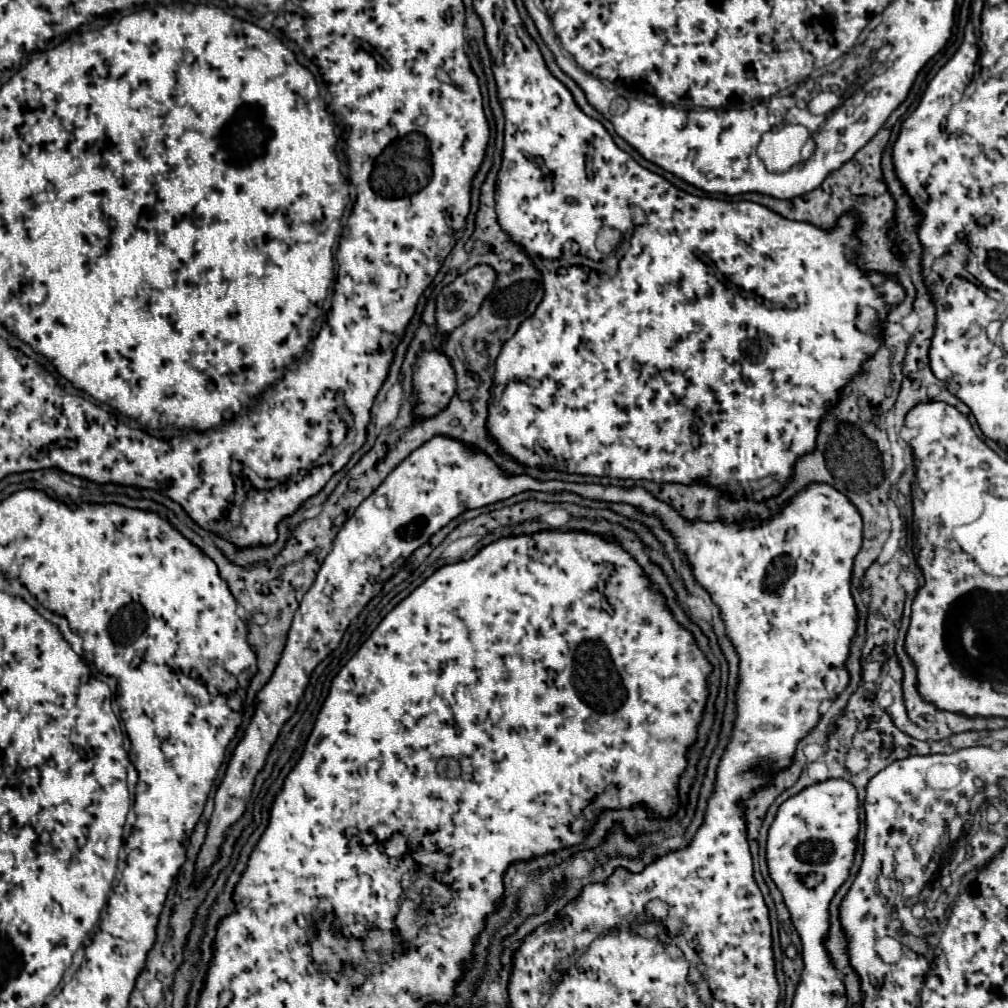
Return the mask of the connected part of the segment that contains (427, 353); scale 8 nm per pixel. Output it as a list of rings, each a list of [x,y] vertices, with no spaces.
[[[424,349],[418,371],[414,373],[414,385],[418,391],[418,417],[432,417],[444,409],[454,395],[456,381],[450,359],[438,351]]]

